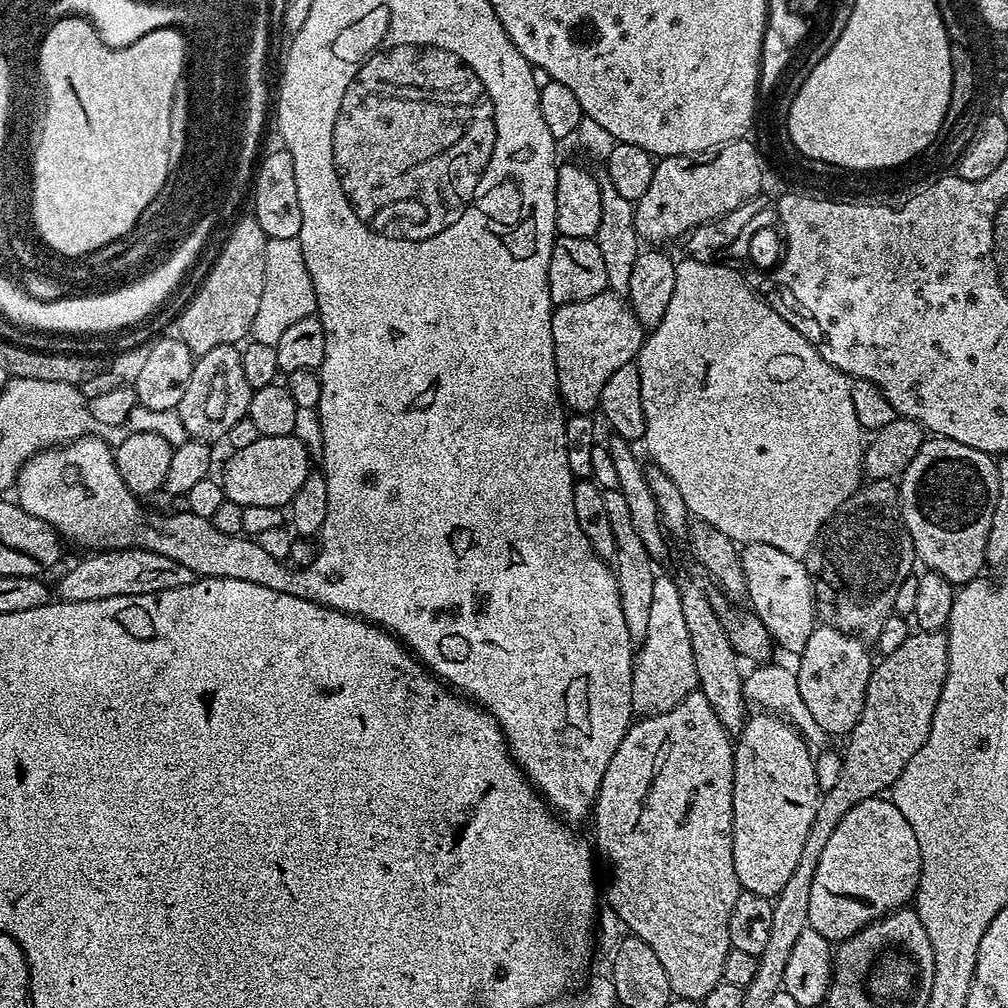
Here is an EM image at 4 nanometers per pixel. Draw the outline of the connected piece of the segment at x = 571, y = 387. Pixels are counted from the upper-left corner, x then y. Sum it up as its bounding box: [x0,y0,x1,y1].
[552,290,646,413]

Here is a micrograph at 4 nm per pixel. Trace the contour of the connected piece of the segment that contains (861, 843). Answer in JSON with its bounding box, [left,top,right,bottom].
[810,796,920,942]

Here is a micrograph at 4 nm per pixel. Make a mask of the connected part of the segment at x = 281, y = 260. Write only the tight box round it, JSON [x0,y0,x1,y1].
[250,238,316,344]

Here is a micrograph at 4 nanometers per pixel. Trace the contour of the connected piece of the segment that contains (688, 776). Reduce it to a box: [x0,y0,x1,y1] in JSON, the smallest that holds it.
[594,690,741,1002]

